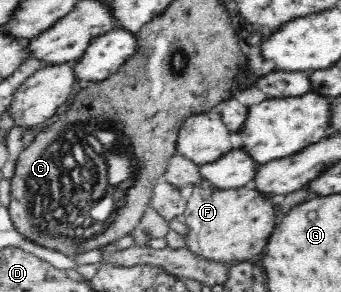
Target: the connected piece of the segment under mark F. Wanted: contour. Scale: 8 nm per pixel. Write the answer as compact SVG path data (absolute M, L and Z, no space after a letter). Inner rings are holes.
M205 183L195 185L194 191L187 200L184 213L188 234L185 236L186 246L194 252L218 262L249 261L265 251L266 244L274 227L278 225L280 213L278 211L279 196L264 194L252 185L235 188L214 188Z

